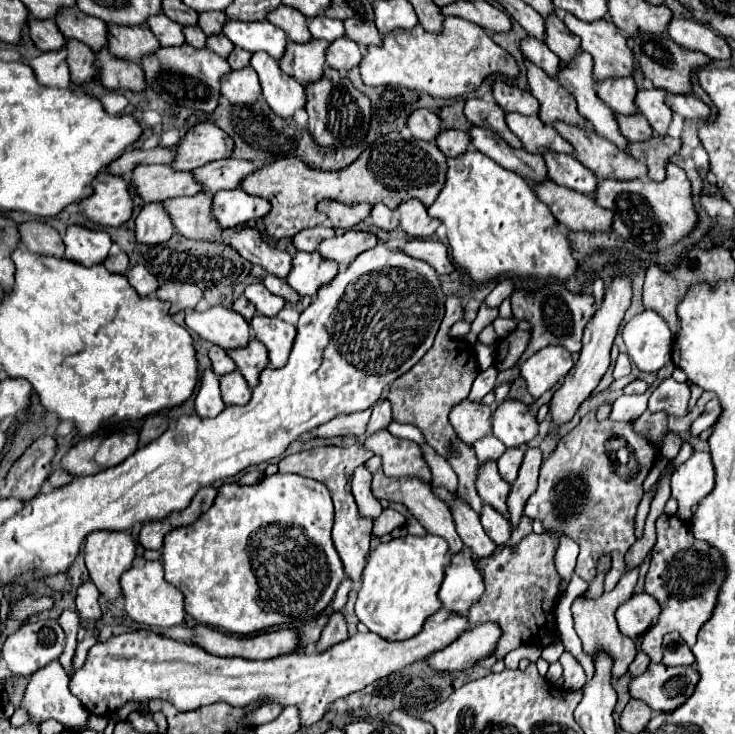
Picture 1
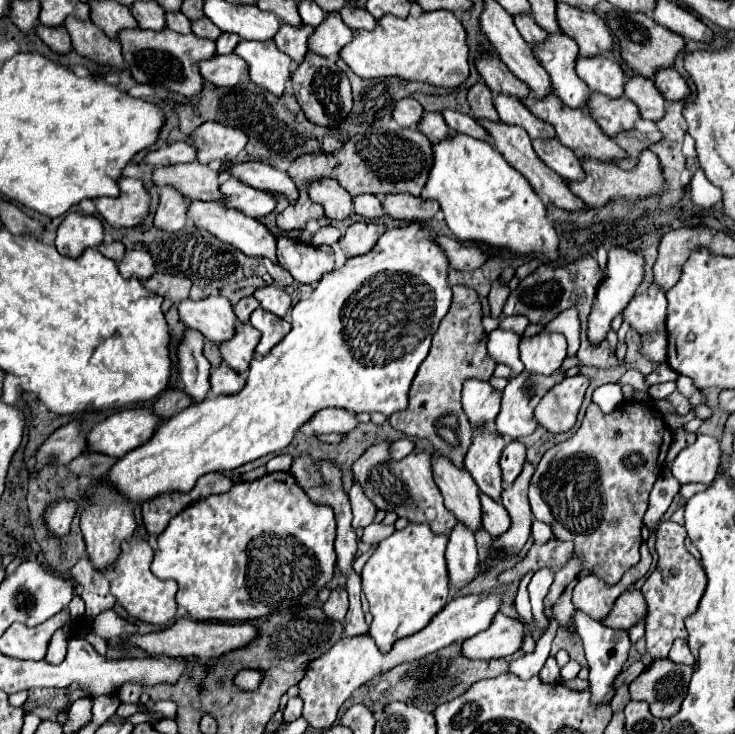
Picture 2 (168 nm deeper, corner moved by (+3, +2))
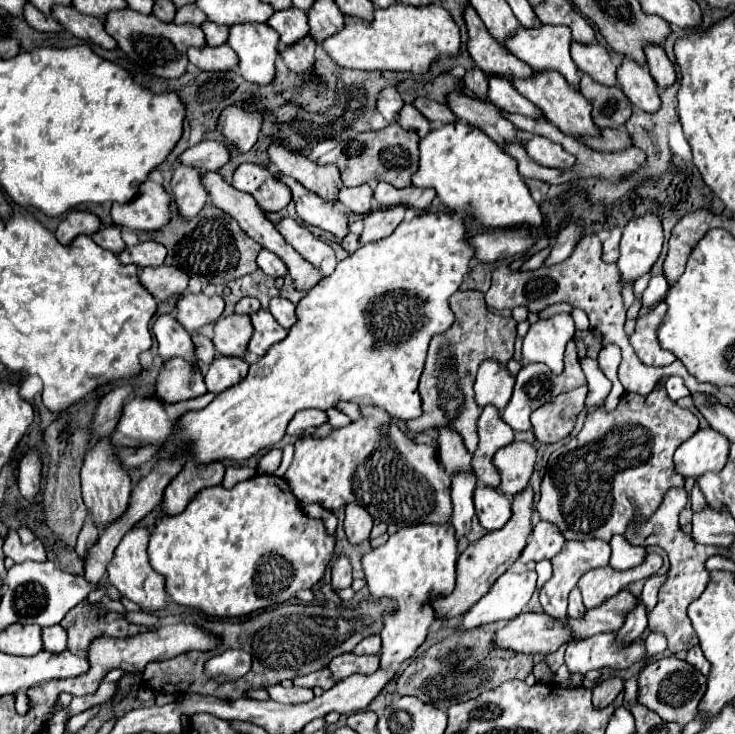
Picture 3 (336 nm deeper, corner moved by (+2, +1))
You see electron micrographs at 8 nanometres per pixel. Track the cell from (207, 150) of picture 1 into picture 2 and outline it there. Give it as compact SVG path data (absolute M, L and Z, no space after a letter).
M205 122L193 134L191 142L197 148L197 160L209 164L211 160L233 160L247 144L241 128L229 128L221 122Z

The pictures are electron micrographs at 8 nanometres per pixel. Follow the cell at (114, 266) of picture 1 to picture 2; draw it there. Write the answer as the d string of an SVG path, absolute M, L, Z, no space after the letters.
M113 240L111 244L101 244L99 250L101 250L107 258L111 258L111 260L115 260L115 262L119 262L119 260L123 258L123 254L125 254L125 246L123 246L121 242L117 242L117 240Z

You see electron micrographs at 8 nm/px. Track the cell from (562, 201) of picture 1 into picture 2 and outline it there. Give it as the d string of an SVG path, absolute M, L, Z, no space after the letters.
M479 120L481 122L481 126L487 130L487 134L493 138L493 144L495 144L495 148L503 154L503 158L509 162L509 164L513 164L513 168L515 170L519 170L527 180L529 180L529 184L533 186L533 190L541 196L541 198L545 198L545 200L549 200L551 204L555 204L557 208L563 208L563 210L581 210L581 208L585 208L585 204L567 188L567 182L561 178L561 176L557 176L553 170L549 170L537 156L535 156L535 150L533 150L533 146L531 146L531 138L529 138L529 134L523 130L523 128L517 128L517 126L513 126L513 124L505 124L505 122L491 122L491 120Z

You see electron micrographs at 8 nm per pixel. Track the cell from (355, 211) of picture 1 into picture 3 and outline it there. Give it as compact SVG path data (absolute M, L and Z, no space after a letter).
M272 143L268 147L268 155L282 175L294 177L298 183L314 191L324 201L338 201L338 193L342 185L340 185L340 171L334 165L320 167L298 153L290 153L288 149L282 149L280 143Z

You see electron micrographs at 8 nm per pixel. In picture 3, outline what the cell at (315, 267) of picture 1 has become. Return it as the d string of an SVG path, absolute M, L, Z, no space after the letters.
M282 219L276 229L280 231L280 235L284 237L284 241L294 247L296 253L300 253L308 263L312 263L316 269L320 267L320 263L326 257L334 257L334 251L330 245L326 245L324 241L320 241L318 237L314 237L308 229L304 229L300 223L296 223L294 219Z

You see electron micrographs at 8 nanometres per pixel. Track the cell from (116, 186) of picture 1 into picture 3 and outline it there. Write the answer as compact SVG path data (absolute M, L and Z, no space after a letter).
M144 181L138 189L138 195L124 203L112 203L112 221L120 227L128 227L134 231L158 231L170 219L168 205L170 195L162 189L160 183Z

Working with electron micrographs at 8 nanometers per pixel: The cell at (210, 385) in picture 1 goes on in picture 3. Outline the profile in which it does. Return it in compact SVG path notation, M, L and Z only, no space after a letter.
M160 315L156 319L152 331L158 339L158 353L164 361L180 357L184 361L190 361L192 367L196 371L200 371L190 333L172 315Z

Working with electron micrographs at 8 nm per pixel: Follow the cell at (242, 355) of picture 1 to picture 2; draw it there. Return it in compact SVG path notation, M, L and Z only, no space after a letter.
M239 322L233 338L219 346L221 356L227 362L227 366L231 366L235 372L243 374L249 368L249 362L255 354L255 346L259 344L259 336L261 334L251 324Z

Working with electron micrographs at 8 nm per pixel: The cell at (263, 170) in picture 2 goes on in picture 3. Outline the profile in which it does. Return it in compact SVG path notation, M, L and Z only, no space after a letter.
M278 175L278 181L282 181L284 185L290 187L292 191L292 201L296 203L296 213L300 219L304 219L310 225L316 225L324 231L334 233L338 239L342 239L348 233L348 219L344 213L340 213L334 203L322 201L320 197L316 197L312 191L304 189L298 181L294 181L292 177L286 175Z

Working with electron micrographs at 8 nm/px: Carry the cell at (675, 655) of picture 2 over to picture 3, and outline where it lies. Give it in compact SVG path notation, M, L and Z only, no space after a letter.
M696 645L696 647L692 647L690 651L688 651L688 655L686 655L686 661L690 663L690 665L694 665L700 673L708 673L708 669L710 669L710 663L706 661L706 657L702 655L702 651L700 651L700 647Z

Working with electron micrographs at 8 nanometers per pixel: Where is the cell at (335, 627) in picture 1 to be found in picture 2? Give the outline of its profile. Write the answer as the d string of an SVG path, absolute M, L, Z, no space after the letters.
M335 588L335 590L331 590L329 600L323 604L323 610L331 620L343 622L345 614L347 614L347 606L349 606L347 590L345 588Z

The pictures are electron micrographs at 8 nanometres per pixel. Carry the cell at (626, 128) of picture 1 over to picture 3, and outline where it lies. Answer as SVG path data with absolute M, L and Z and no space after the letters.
M582 75L578 91L590 101L592 105L592 121L600 129L618 129L622 127L632 115L632 103L622 93L618 85L604 87L592 81L590 77Z

